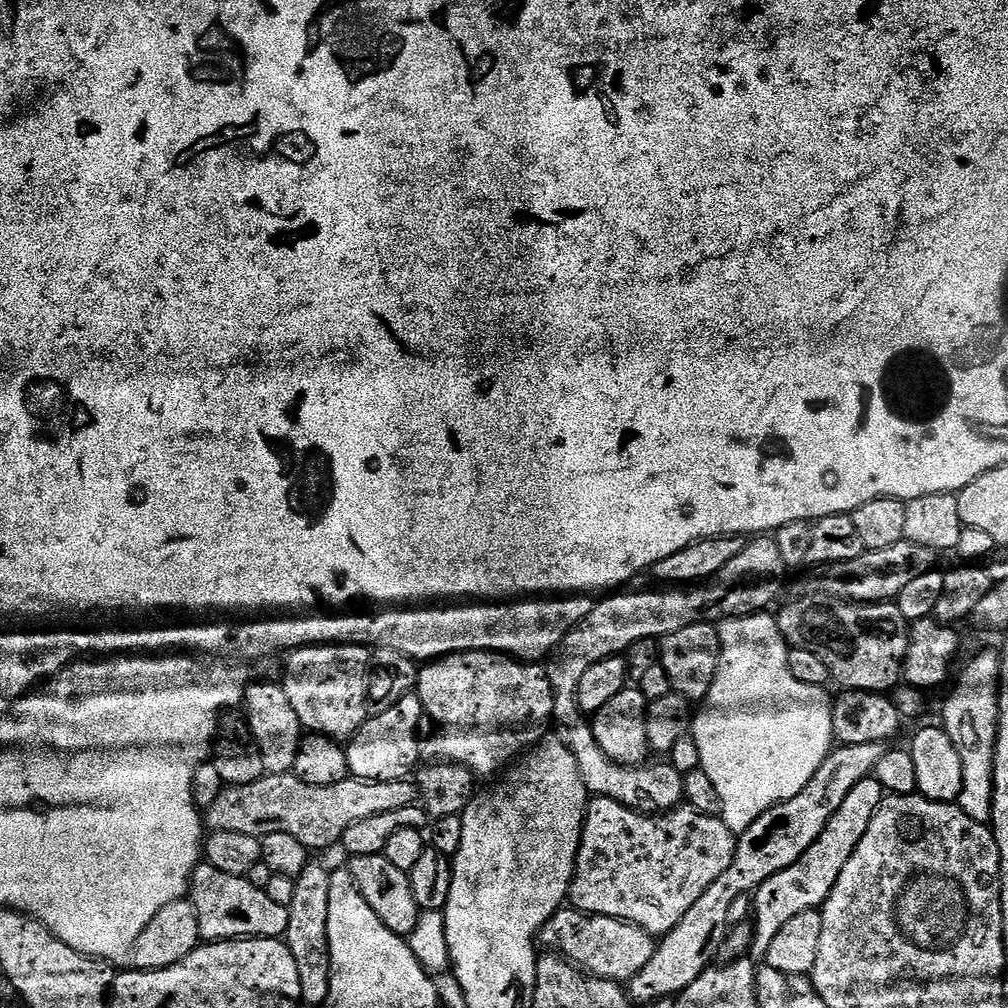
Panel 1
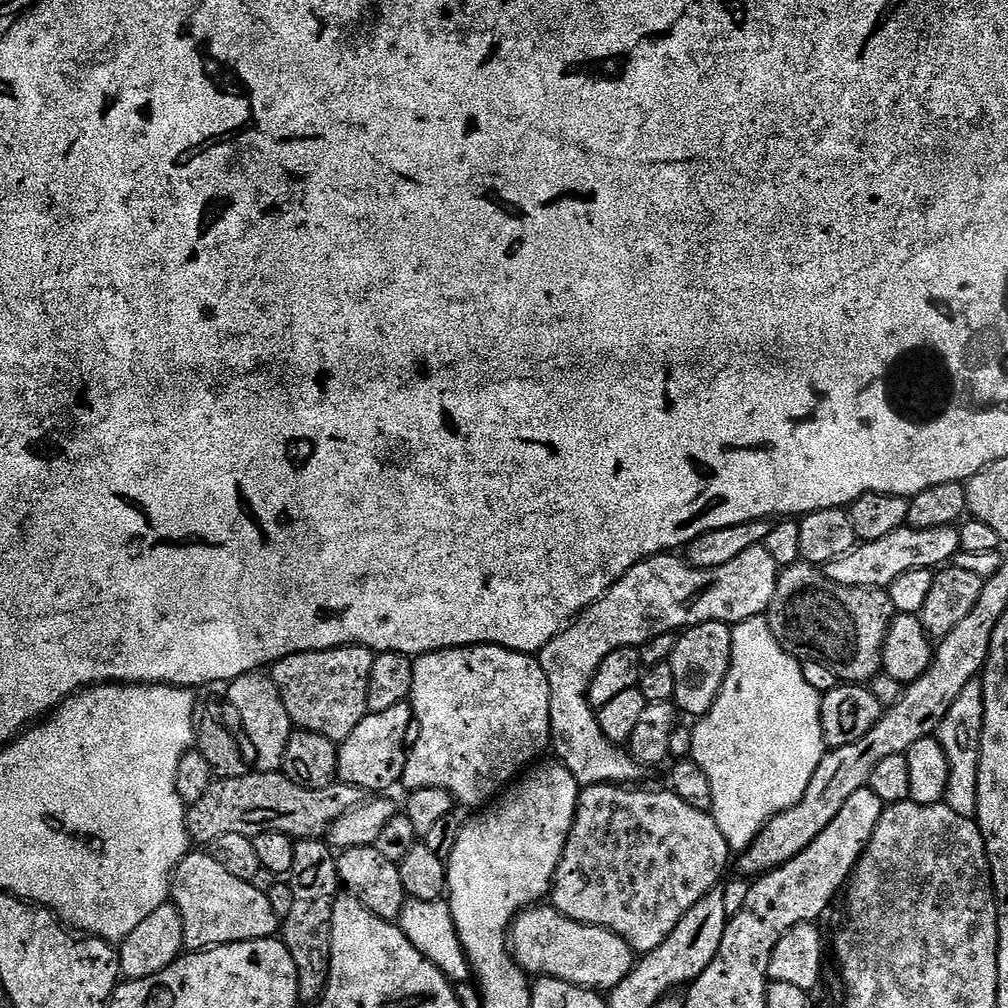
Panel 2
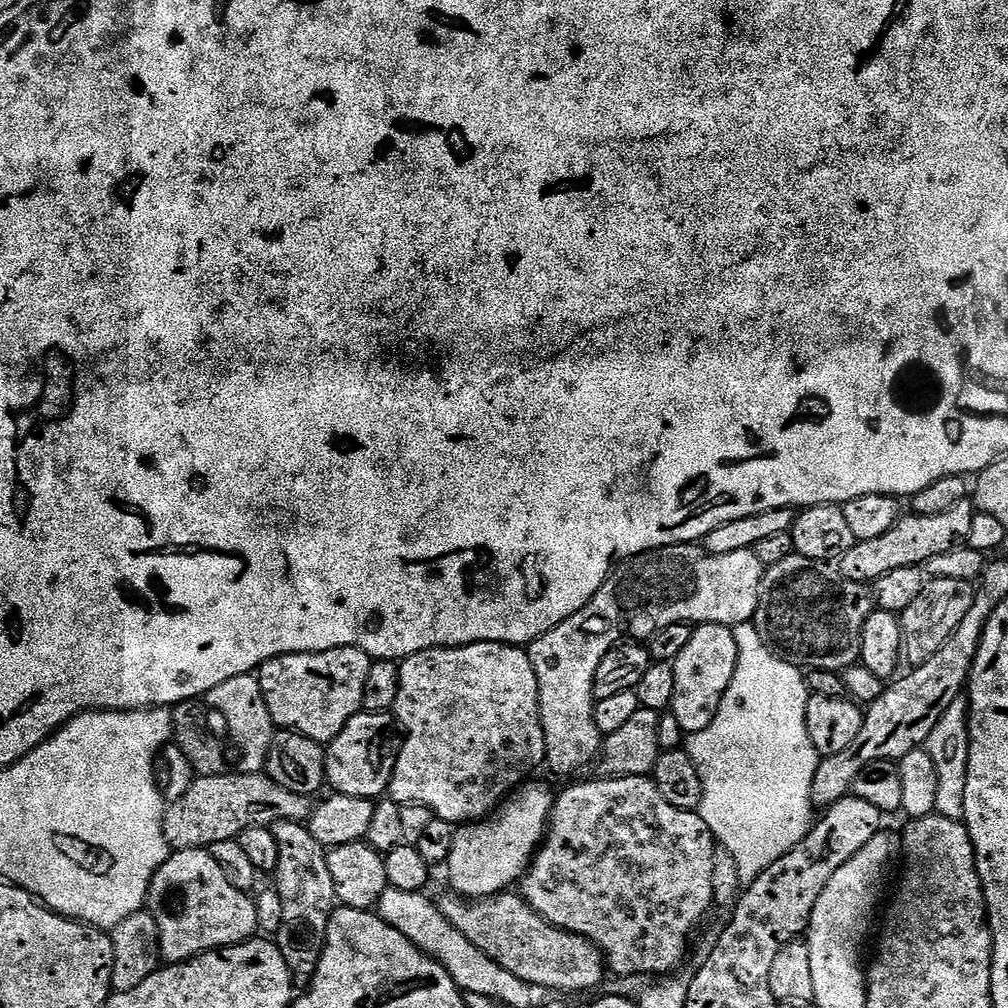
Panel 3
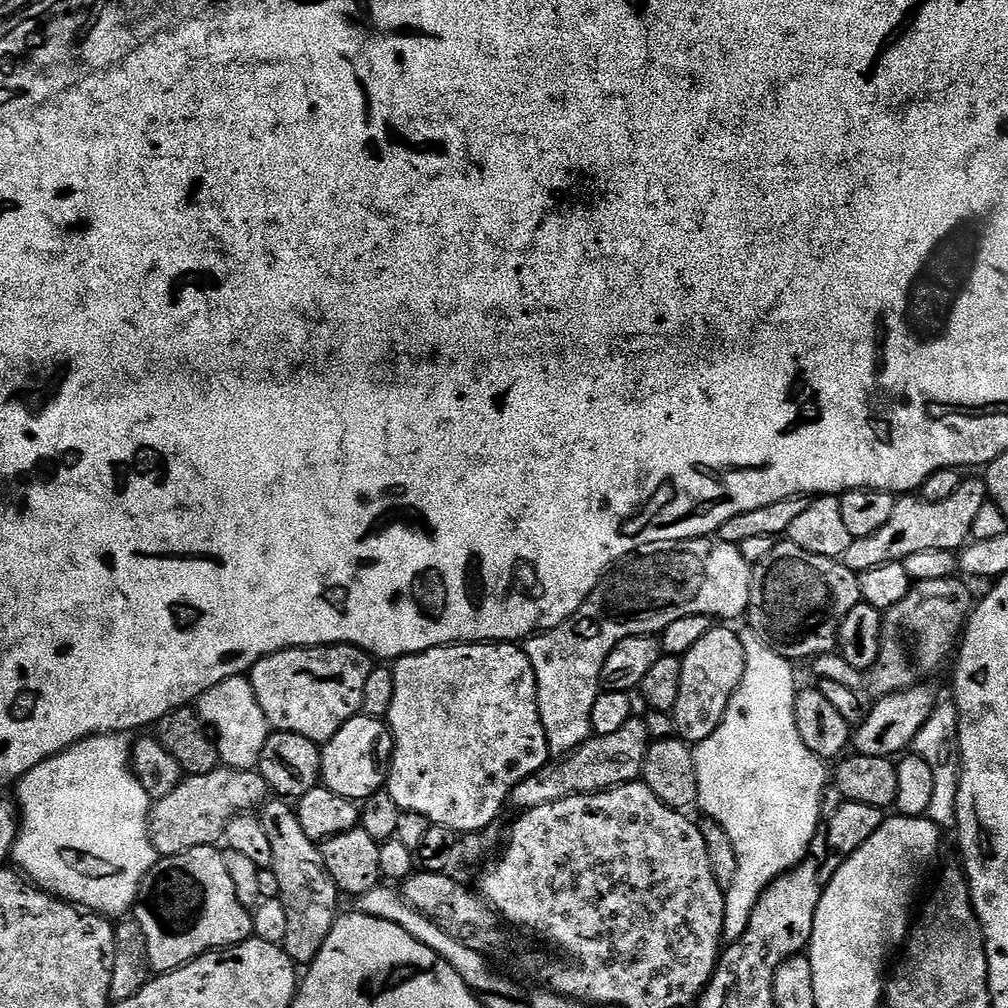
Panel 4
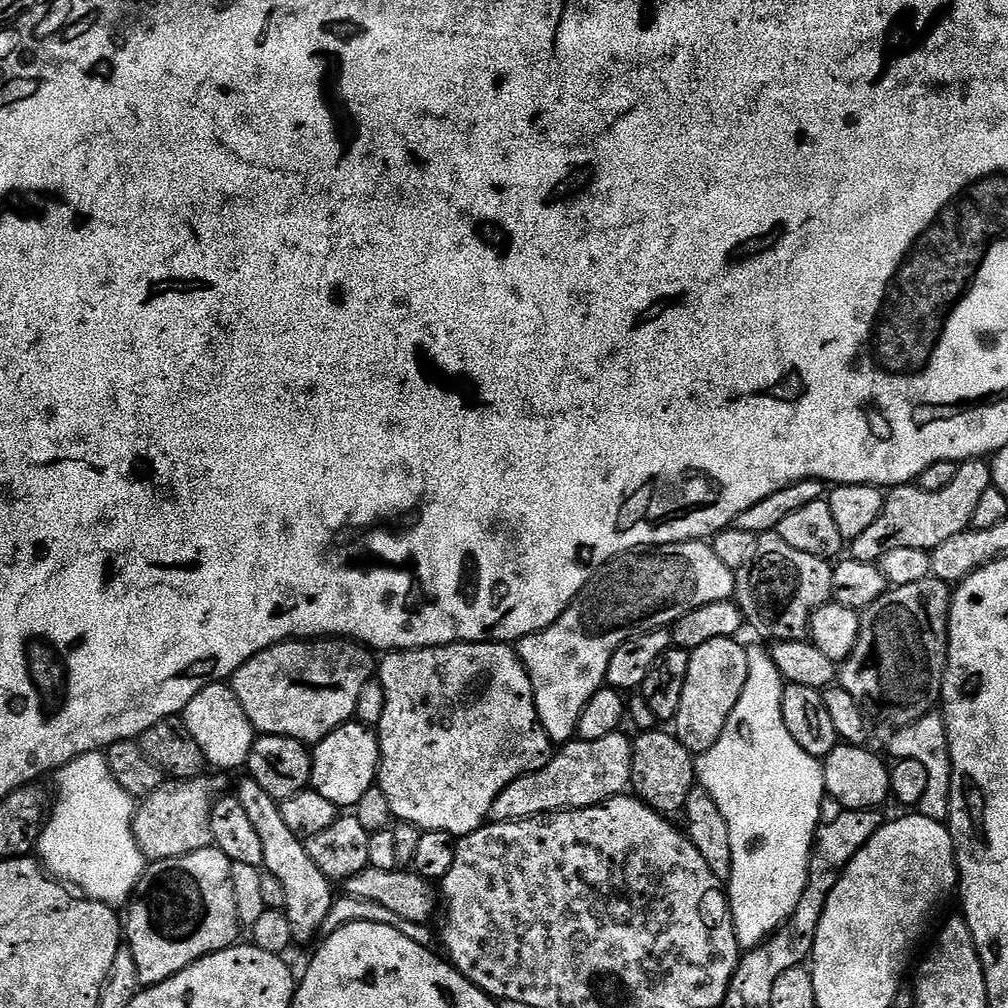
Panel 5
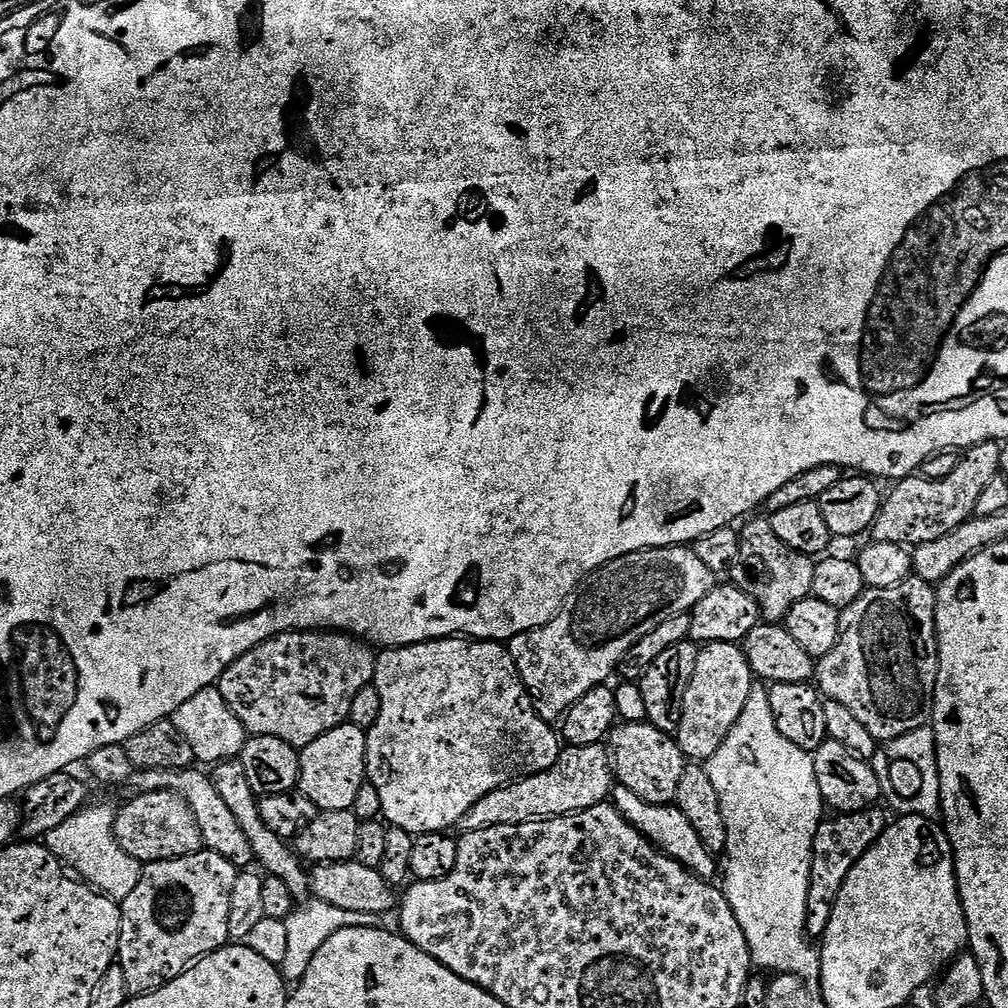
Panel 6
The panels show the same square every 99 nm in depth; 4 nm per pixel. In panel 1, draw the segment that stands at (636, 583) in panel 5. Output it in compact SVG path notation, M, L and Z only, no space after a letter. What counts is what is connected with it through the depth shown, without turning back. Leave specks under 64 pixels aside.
M752 538L745 543L736 558L726 562L726 566L722 566L722 570L718 570L718 574L708 580L688 582L683 586L644 588L641 592L620 590L605 595L599 602L593 603L586 618L579 620L564 635L546 664L550 686L554 690L554 732L568 747L570 754L574 754L574 762L578 762L578 774L592 796L614 798L614 802L630 810L655 816L681 807L684 799L684 773L674 770L674 766L667 762L619 764L602 754L602 748L598 742L594 742L589 717L578 706L576 691L578 682L582 682L582 674L586 674L594 662L626 653L640 639L659 641L674 634L674 630L682 630L686 626L711 624L765 611L776 592L780 575L785 575L785 572L782 554L778 554L775 539Z

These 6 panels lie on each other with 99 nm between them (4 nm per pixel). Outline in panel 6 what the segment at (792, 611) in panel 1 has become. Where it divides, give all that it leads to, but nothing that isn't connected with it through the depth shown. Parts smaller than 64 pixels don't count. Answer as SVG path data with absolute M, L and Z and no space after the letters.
M749 519L745 528L739 529L740 553L730 569L731 583L741 588L758 606L761 617L768 622L780 622L787 617L795 604L812 596L812 583L816 564L813 557L798 550L790 550L786 542L774 534L771 519Z

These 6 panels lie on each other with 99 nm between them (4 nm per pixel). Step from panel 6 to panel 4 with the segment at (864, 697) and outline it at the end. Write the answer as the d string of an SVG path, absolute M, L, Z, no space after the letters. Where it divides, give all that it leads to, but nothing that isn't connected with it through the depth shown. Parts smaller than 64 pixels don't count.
M951 576L934 578L934 582L917 580L898 606L883 613L879 658L866 676L873 697L907 692L925 683L929 679L927 676L934 675L943 666L944 659L953 655L974 607L974 595L963 582Z

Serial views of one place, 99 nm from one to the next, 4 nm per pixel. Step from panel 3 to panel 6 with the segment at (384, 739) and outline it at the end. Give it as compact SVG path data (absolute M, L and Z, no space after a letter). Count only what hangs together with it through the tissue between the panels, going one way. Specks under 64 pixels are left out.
M345 722L322 734L322 738L314 738L314 742L310 742L305 748L299 749L299 795L310 798L310 802L314 802L314 806L320 812L351 810L354 798L358 798L358 790L362 790L368 774L367 745L367 731Z

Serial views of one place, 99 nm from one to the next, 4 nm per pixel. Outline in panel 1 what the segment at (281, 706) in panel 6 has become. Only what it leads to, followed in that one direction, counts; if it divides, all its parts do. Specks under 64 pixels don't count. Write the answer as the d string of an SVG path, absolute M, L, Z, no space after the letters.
M318 644L307 648L291 649L286 659L288 661L284 664L282 687L286 690L286 698L290 698L290 706L294 706L294 714L298 714L301 729L317 736L328 736L337 742L351 740L370 715L366 694L370 663L369 649L363 644Z

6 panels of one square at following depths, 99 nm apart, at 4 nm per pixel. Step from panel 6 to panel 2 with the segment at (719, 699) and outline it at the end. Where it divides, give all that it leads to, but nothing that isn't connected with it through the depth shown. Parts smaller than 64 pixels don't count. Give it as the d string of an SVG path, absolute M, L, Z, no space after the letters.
M702 622L693 628L685 628L676 636L676 645L667 663L674 674L672 700L681 713L691 718L705 716L714 706L722 690L722 682L730 670L732 661L732 628L722 622Z

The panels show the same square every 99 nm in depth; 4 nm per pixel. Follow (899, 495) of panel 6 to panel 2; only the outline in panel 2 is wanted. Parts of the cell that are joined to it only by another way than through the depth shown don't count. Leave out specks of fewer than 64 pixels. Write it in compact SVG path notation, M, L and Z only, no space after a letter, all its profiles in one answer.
M905 526L894 530L894 534L886 534L886 538L878 538L878 542L861 543L842 558L830 562L826 566L826 575L829 580L842 586L886 590L895 580L902 578L902 574L923 568L939 569L955 561L959 552L959 527L942 526L934 530L918 530Z

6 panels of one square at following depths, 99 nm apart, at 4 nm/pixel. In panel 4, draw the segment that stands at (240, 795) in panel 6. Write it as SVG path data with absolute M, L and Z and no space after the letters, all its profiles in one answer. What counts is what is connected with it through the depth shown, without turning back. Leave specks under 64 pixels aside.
M269 799L263 805L259 818L270 838L270 846L274 846L271 870L274 874L278 874L278 882L275 887L280 890L289 916L295 918L286 941L288 957L297 966L310 965L314 962L314 958L318 958L318 950L322 950L322 946L326 942L328 928L324 926L322 928L304 928L304 924L300 920L322 919L335 906L338 889L322 862L320 844L306 838L306 833L302 831L302 822L298 822L296 817L296 809L287 799Z

